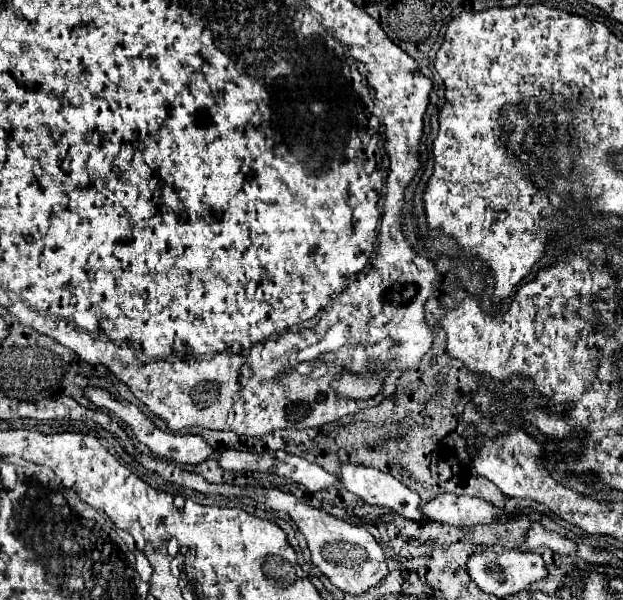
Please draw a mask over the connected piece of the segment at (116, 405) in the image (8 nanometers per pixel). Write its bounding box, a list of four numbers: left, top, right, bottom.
[86,387,214,465]

